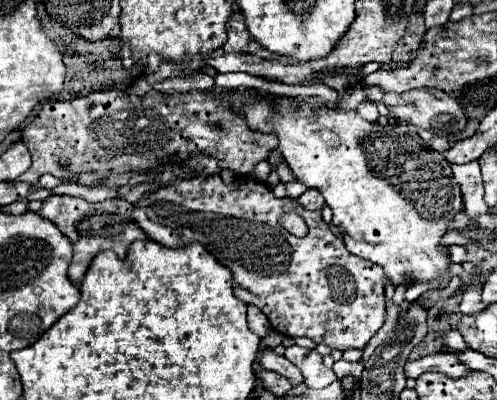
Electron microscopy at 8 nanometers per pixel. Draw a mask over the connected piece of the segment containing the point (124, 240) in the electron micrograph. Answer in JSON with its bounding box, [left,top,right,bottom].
[40,195,146,285]

